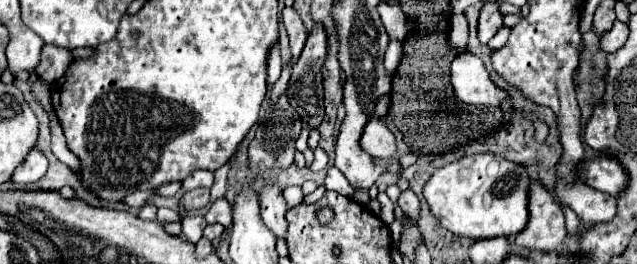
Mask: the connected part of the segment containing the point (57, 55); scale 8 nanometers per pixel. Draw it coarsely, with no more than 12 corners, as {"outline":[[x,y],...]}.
{"outline":[[46,44],[38,76],[56,82],[72,62],[70,50]]}

